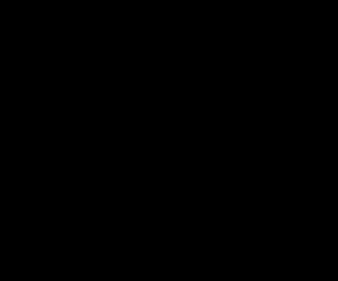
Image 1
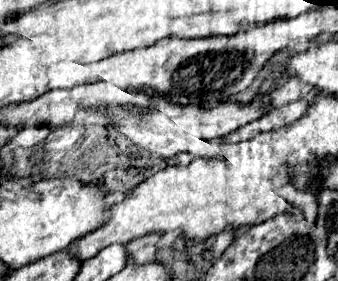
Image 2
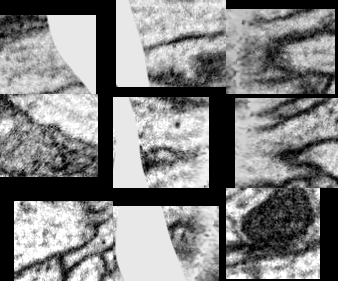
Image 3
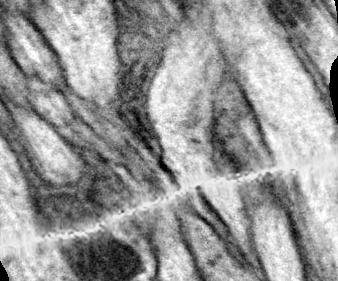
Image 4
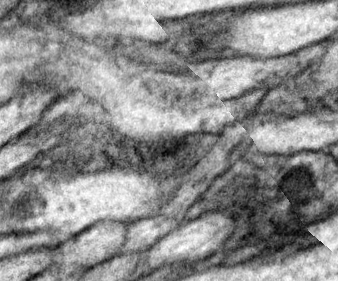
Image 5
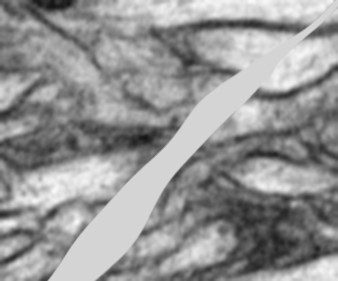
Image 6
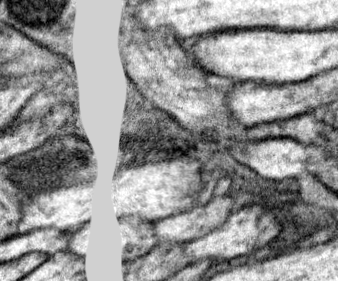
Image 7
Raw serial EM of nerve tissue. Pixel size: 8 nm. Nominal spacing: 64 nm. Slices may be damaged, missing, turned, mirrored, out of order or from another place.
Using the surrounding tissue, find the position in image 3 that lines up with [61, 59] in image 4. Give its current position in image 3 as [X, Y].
[60, 250]

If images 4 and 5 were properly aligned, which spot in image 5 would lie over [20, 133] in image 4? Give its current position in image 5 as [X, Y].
[160, 271]

